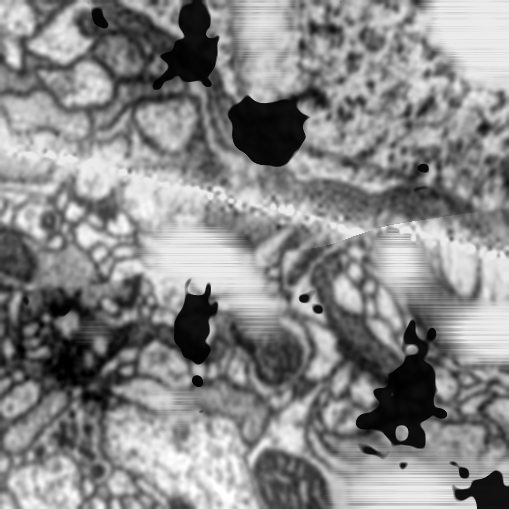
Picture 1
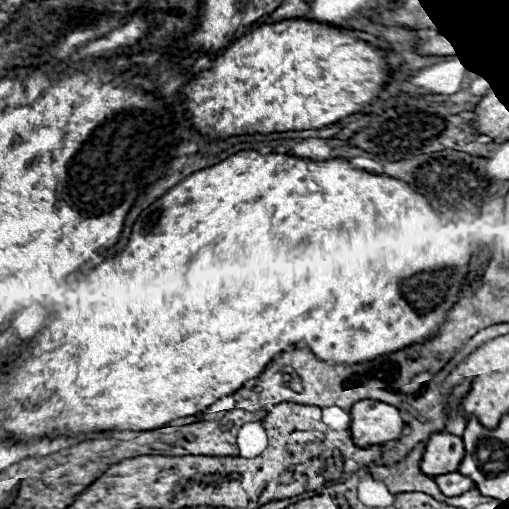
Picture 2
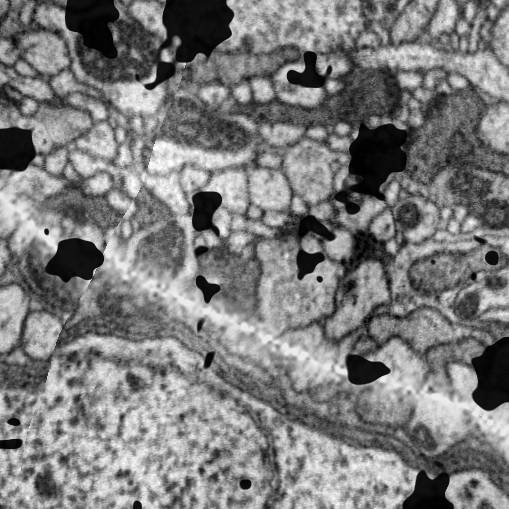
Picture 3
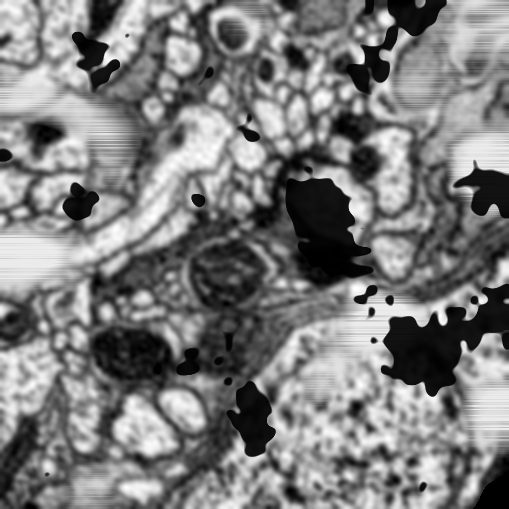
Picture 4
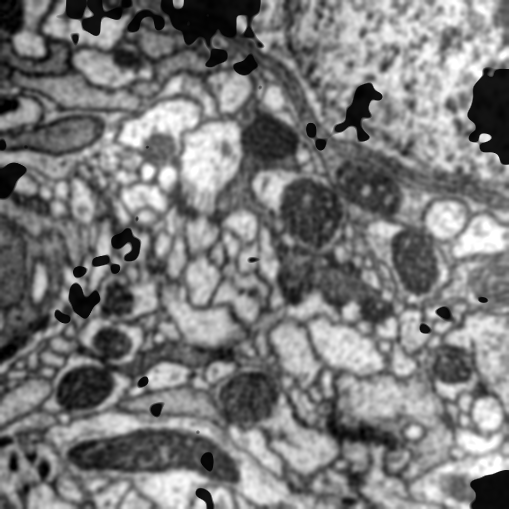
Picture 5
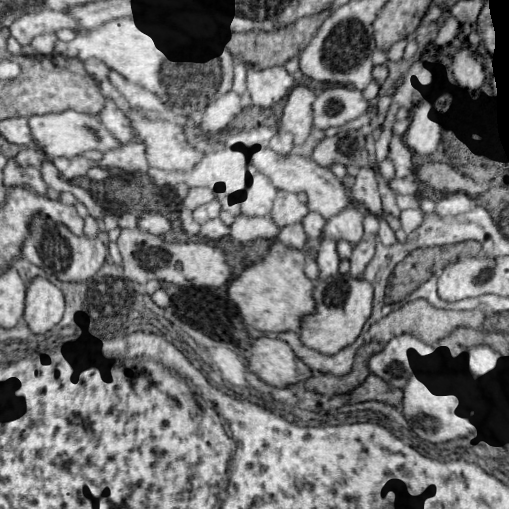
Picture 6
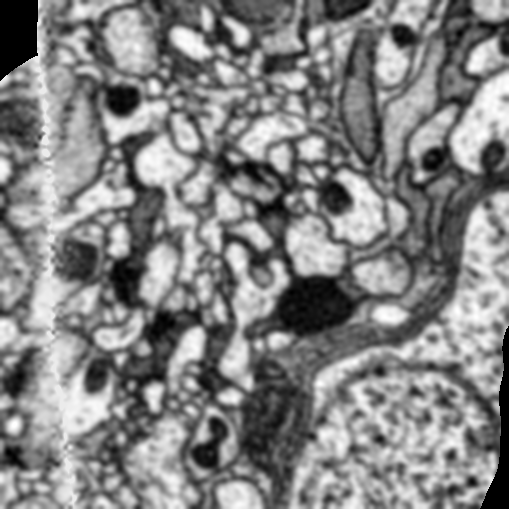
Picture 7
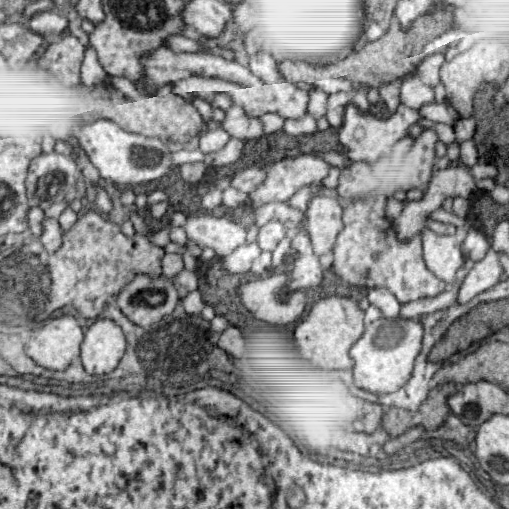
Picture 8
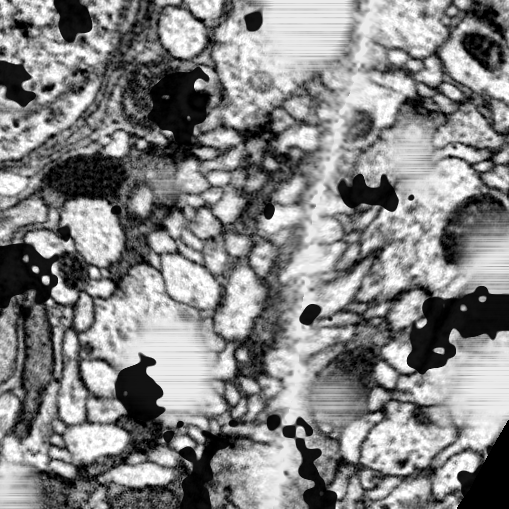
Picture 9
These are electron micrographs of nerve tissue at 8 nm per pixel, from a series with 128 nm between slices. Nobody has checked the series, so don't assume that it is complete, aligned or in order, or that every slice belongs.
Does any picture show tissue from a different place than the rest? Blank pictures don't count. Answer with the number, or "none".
2

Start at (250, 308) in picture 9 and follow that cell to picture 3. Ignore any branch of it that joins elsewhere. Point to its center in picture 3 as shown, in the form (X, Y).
(101, 141)

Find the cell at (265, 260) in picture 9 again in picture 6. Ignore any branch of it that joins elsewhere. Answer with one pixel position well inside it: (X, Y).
(114, 120)

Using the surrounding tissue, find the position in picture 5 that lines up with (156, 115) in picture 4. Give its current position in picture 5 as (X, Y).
(222, 373)

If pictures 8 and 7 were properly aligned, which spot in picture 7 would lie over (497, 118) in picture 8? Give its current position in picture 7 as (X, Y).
(192, 42)

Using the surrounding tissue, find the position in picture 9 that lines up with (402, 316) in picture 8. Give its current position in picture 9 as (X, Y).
(85, 304)

